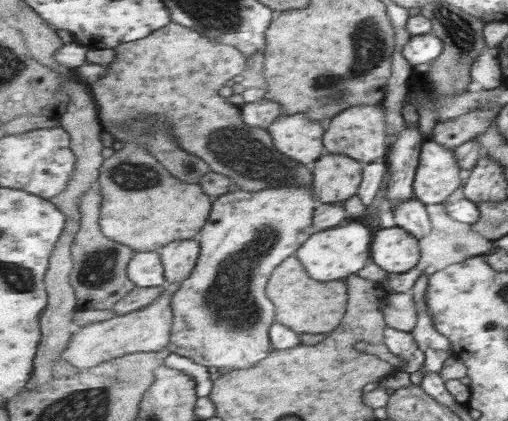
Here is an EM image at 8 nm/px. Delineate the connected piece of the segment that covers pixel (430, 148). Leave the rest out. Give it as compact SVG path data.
M430 138L424 142L414 181L415 197L422 203L437 204L461 186L461 168L455 149Z

